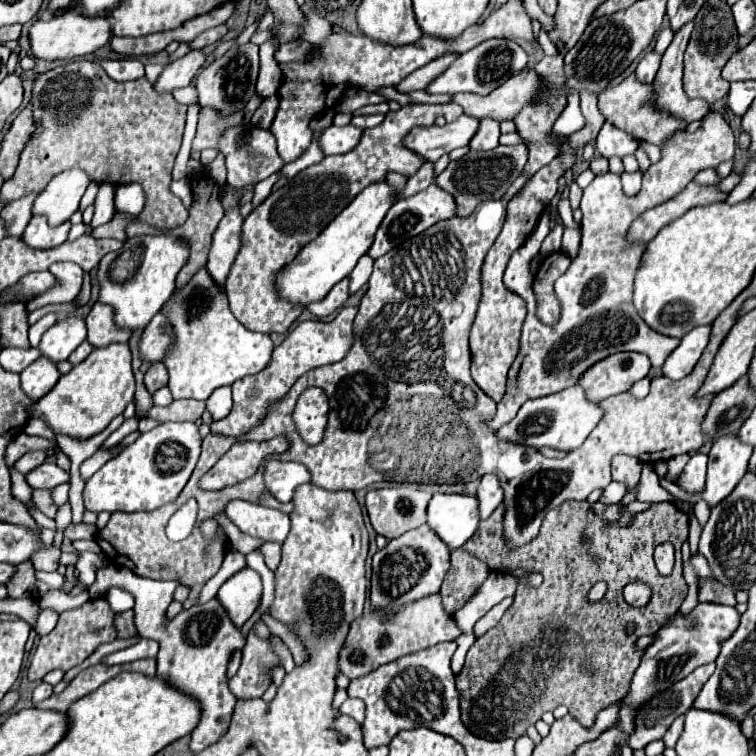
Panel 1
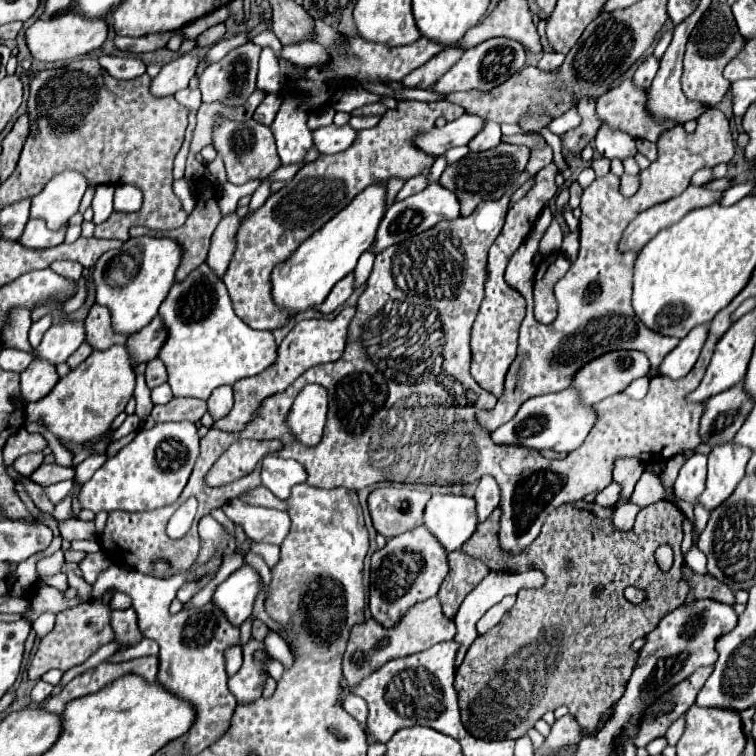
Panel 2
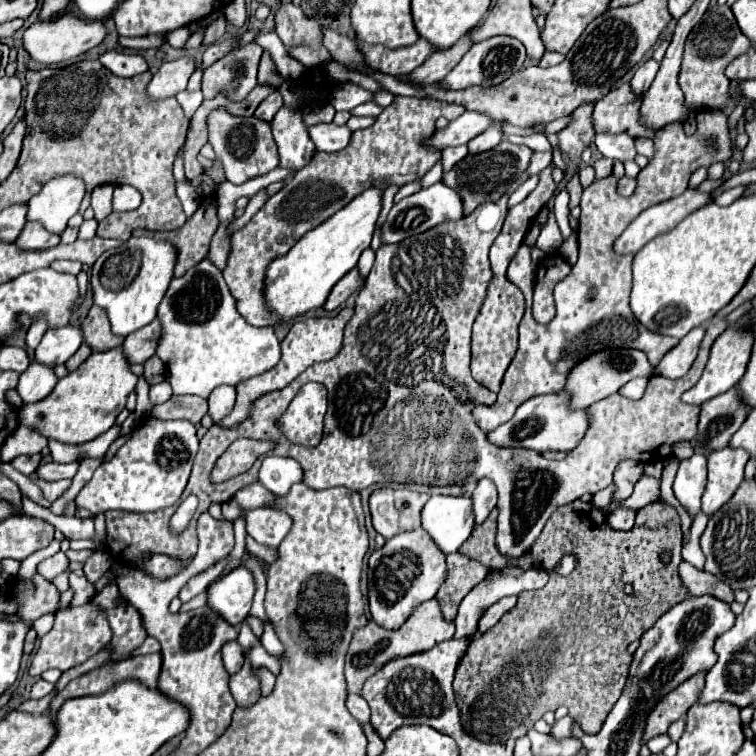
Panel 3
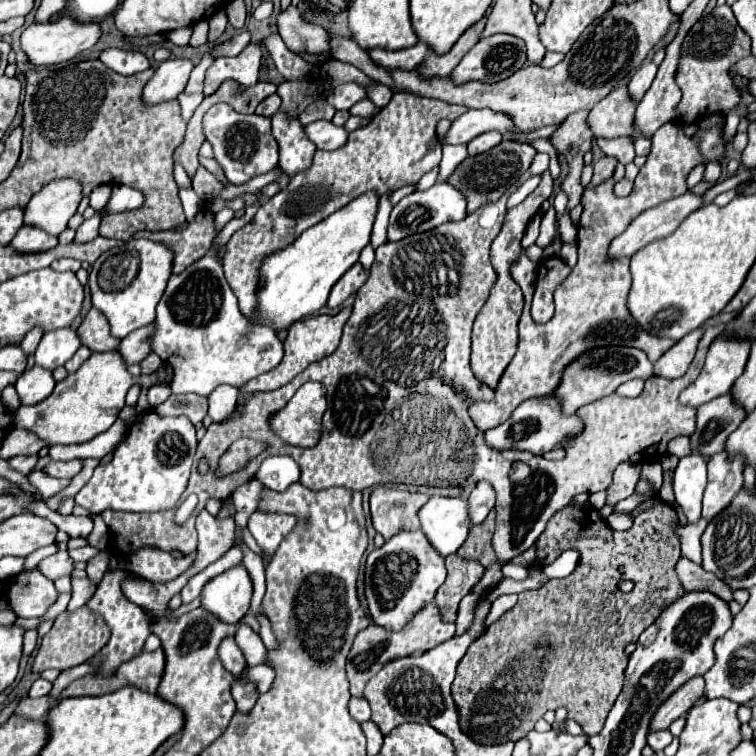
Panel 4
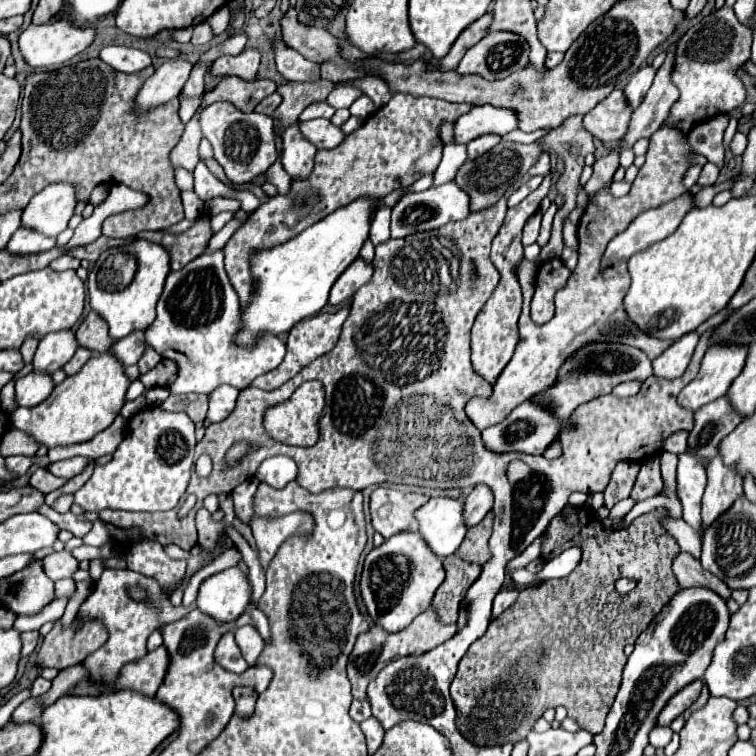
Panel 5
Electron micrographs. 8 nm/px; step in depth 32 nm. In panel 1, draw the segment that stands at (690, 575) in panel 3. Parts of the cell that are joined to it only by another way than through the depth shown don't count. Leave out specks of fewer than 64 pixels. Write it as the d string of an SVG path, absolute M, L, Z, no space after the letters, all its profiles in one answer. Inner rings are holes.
M700 578L698 580L698 600L700 602L716 602L735 607L737 604L735 590L720 584L714 578Z

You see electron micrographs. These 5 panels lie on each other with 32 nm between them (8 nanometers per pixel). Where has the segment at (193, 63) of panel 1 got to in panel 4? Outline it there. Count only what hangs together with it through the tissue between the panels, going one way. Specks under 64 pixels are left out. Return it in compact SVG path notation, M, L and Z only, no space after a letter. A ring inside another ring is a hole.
M188 58L164 60L142 90L144 104L162 104L174 100L186 86L194 64Z

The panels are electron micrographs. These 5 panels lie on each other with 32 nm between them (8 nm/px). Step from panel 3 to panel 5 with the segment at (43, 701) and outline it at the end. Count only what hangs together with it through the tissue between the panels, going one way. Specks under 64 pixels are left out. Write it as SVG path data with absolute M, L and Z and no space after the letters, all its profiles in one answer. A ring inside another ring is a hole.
M30 697L14 710L11 720L16 723L34 721L40 718L44 709L44 706L40 706L40 702L36 698Z

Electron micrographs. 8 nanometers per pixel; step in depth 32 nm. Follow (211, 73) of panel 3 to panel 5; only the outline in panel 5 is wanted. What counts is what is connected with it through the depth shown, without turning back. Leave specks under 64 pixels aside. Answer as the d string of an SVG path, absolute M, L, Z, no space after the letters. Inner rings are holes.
M248 50L248 52L242 52L238 56L216 58L212 72L216 76L232 74L232 76L240 76L242 80L254 80L258 64L260 64L260 54L254 52L254 50Z

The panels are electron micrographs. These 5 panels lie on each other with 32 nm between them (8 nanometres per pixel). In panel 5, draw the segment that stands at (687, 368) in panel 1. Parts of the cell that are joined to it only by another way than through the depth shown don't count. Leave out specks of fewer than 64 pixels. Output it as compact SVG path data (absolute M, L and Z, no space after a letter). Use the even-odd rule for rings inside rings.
M690 332L690 334L682 336L682 338L678 338L670 348L666 348L666 350L652 362L654 374L656 374L658 378L668 380L682 376L684 370L686 370L686 366L688 366L688 362L690 362L690 358L692 358L692 352L694 352L694 348L696 348L696 344L698 344L698 338L700 338L700 336L698 336L696 332Z

